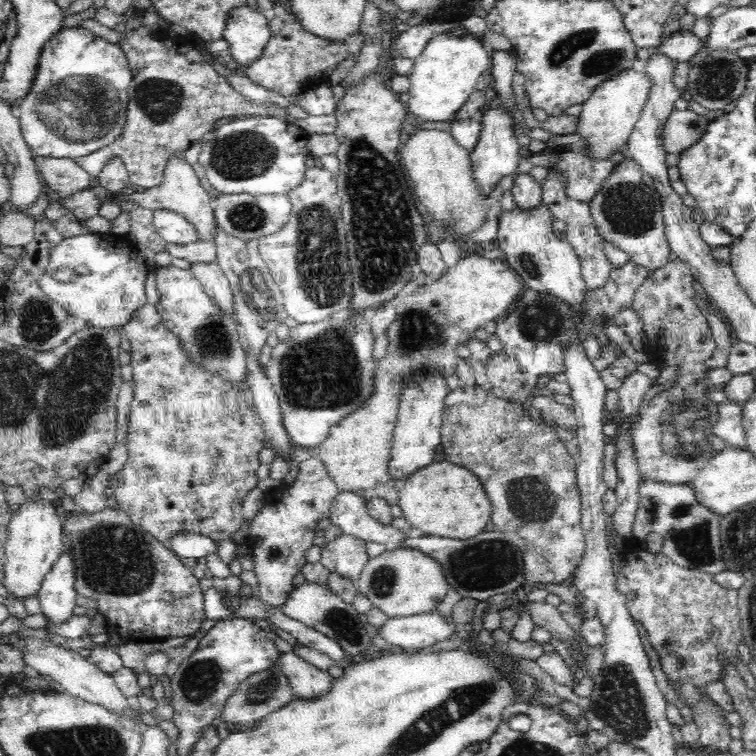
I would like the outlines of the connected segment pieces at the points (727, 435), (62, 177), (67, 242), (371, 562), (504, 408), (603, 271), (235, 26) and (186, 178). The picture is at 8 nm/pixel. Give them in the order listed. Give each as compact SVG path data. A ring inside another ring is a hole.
M728 400L718 404L719 421L713 426L712 433L724 441L726 446L745 450L747 436L740 414L742 406Z
M36 157L35 162L45 186L52 192L58 193L60 198L64 194L76 192L90 184L91 174L78 166L74 159L43 159L42 157Z
M83 233L63 237L50 250L49 262L42 274L36 278L36 285L48 300L64 309L64 313L84 327L122 332L135 318L139 308L147 302L146 283L151 273L149 264L138 250L138 243L126 235L109 233ZM60 268L72 268L77 276L70 283L54 279L54 272Z
M394 549L369 558L356 578L358 593L370 600L372 607L388 618L426 614L445 599L449 585L440 566L432 558L416 550Z
M461 385L444 401L440 436L446 462L472 472L492 502L491 522L495 531L516 543L523 558L526 583L569 584L585 553L581 526L581 495L577 484L577 458L568 454L565 443L548 425L538 424L521 404L498 398L478 385Z
M548 175L547 181L541 185L543 190L543 204L550 209L554 218L563 220L566 223L565 233L568 244L575 251L576 256L580 258L581 275L585 280L587 291L597 293L597 290L603 289L606 284L613 266L604 254L602 239L598 232L598 227L591 215L591 208L588 205L580 204L566 197L562 183L558 183L556 177Z
M247 6L232 10L223 38L230 44L234 67L247 69L262 58L272 36L265 17Z
M178 150L168 152L168 156L164 160L162 174L163 180L158 186L151 188L148 192L135 194L138 205L152 211L164 209L179 214L196 225L200 238L210 240L216 221L209 203L211 196L200 186L199 178L195 174L193 166L184 159L182 152Z

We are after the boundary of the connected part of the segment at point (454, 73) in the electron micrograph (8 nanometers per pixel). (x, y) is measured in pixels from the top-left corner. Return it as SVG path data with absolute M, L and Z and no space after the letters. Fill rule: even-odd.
M467 34L460 37L447 37L439 35L424 48L422 55L415 60L412 74L409 76L409 100L407 113L413 119L421 122L454 122L462 110L462 106L468 102L469 96L476 89L476 83L484 70L490 67L491 61L488 52L483 47L481 39Z

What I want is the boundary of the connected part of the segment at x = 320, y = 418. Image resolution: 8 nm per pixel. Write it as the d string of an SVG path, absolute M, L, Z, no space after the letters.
M378 304L366 308L351 308L341 314L328 316L312 324L300 324L290 328L288 338L279 340L271 348L270 359L265 371L274 385L281 402L283 423L294 445L299 447L318 447L332 427L343 418L367 405L375 389L375 370L379 360L374 356L374 334L370 325Z

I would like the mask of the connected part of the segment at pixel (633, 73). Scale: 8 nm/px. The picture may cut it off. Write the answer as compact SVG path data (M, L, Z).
M646 64L626 66L606 76L602 82L594 86L588 100L584 100L582 104L576 131L582 138L589 141L590 150L588 151L591 151L591 154L604 158L610 152L622 150L622 146L626 144L630 132L648 103L653 86L654 79L647 71Z

